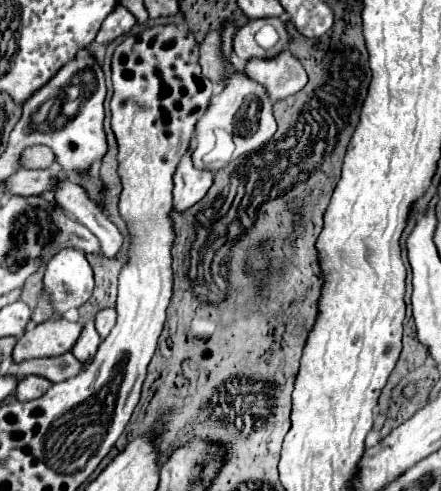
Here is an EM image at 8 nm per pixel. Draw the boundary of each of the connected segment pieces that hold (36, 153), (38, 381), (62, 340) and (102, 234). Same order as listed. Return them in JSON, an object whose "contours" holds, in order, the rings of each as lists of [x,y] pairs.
{"contours":[[[[36,145],[36,147],[28,147],[22,155],[22,165],[28,169],[48,169],[52,167],[52,163],[56,161],[52,149],[44,147],[44,145]]],[[[30,375],[16,385],[14,397],[16,397],[16,401],[30,401],[30,399],[36,399],[36,397],[44,395],[48,387],[50,387],[50,381],[46,381],[42,377],[36,377],[36,375]]],[[[64,317],[50,319],[24,333],[14,347],[14,361],[26,361],[34,357],[56,357],[68,353],[82,333],[82,323],[66,321]]],[[[62,179],[54,197],[58,205],[66,211],[66,215],[86,225],[100,239],[102,253],[108,259],[116,259],[124,251],[126,237],[110,221],[110,217],[88,197],[88,193],[80,185],[74,185],[68,179]]]]}

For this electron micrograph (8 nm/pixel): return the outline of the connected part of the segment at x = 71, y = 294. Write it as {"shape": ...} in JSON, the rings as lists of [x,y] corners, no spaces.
{"shape":[[[72,247],[56,253],[56,257],[48,261],[44,287],[50,293],[58,315],[86,303],[94,289],[94,271],[86,253]]]}

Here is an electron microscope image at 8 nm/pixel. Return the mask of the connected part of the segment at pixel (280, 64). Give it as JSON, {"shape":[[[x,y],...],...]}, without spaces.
{"shape":[[[284,49],[280,57],[272,57],[272,59],[254,57],[252,61],[246,63],[244,73],[250,79],[262,83],[268,95],[272,97],[272,101],[286,99],[298,93],[308,83],[304,67],[288,49]]]}

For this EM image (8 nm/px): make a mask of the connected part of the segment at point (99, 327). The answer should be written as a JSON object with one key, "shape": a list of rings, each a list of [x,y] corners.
{"shape":[[[102,309],[96,315],[96,331],[100,333],[100,337],[108,337],[108,333],[112,331],[112,327],[116,325],[116,309]]]}

